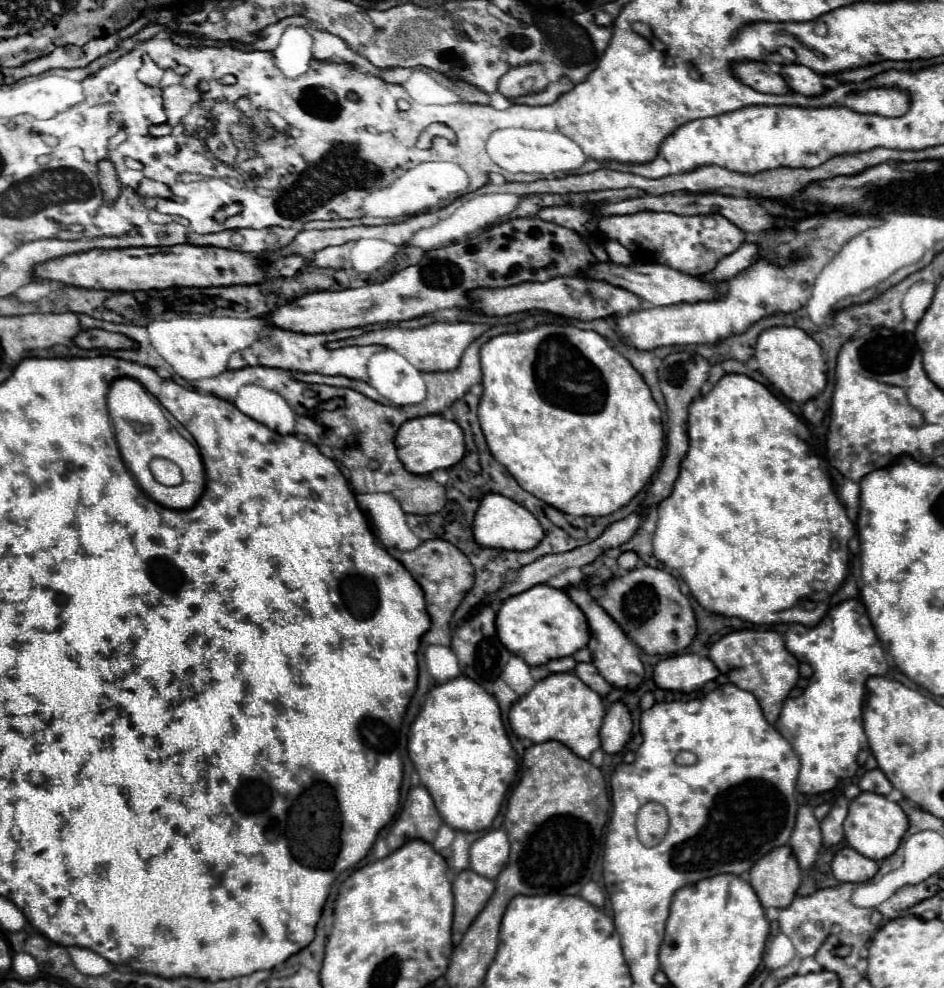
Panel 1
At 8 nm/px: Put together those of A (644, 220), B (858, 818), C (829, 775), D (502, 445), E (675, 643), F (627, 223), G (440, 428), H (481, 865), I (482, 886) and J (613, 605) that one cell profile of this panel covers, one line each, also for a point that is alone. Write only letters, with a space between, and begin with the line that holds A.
A F
B
C
D
E J
G
H
I

